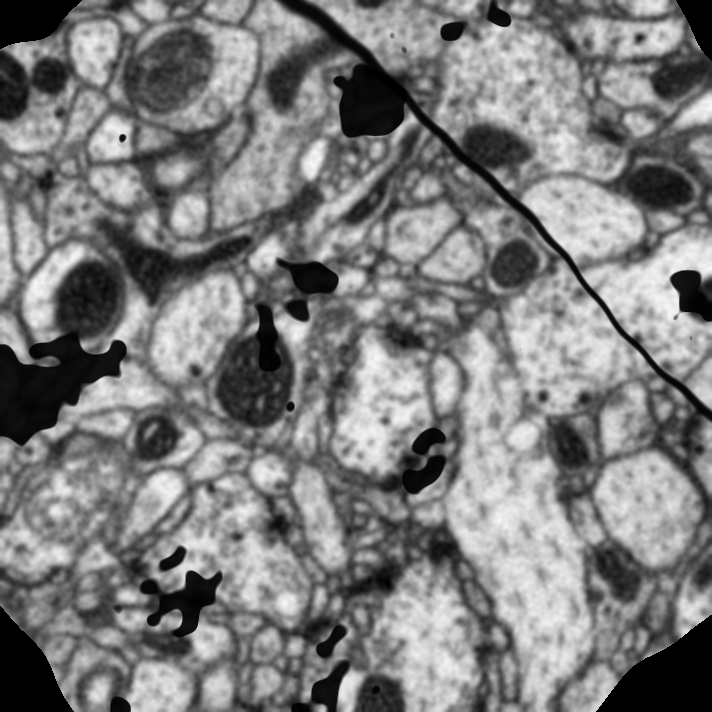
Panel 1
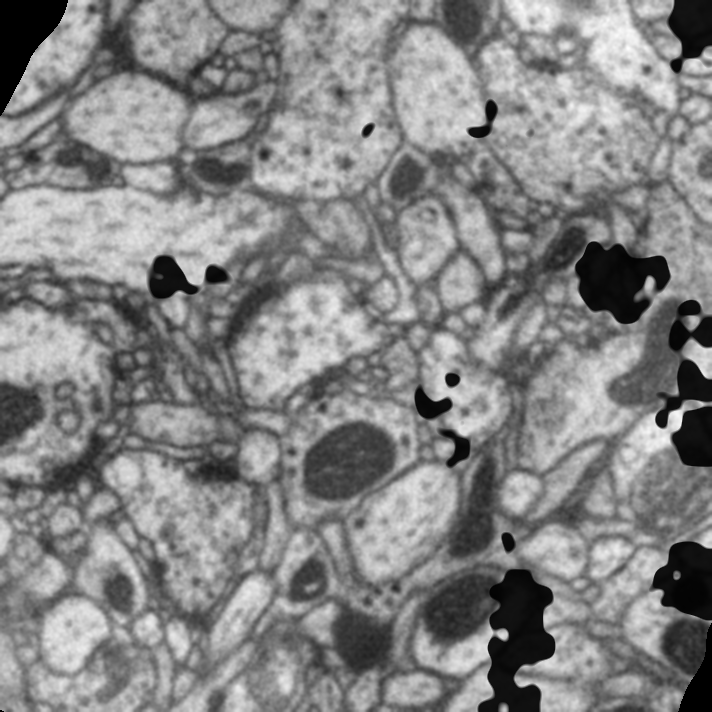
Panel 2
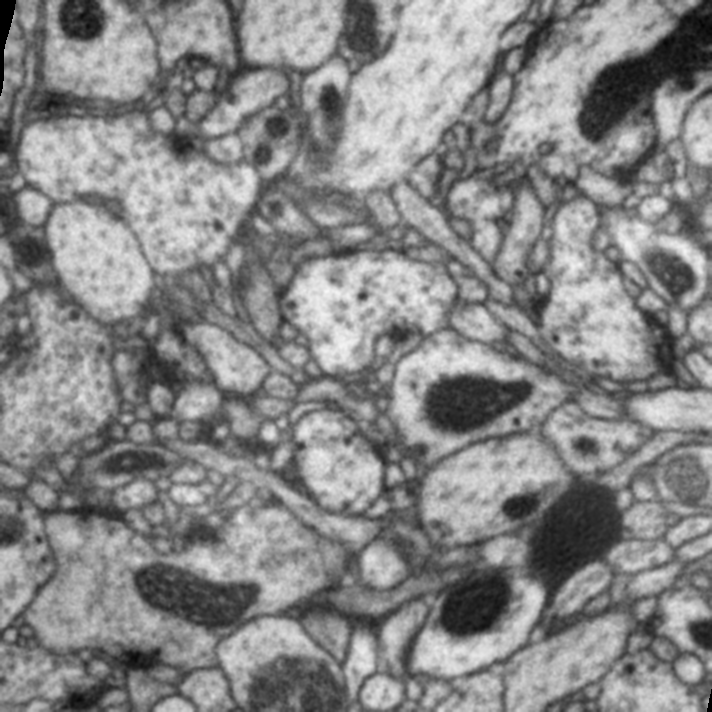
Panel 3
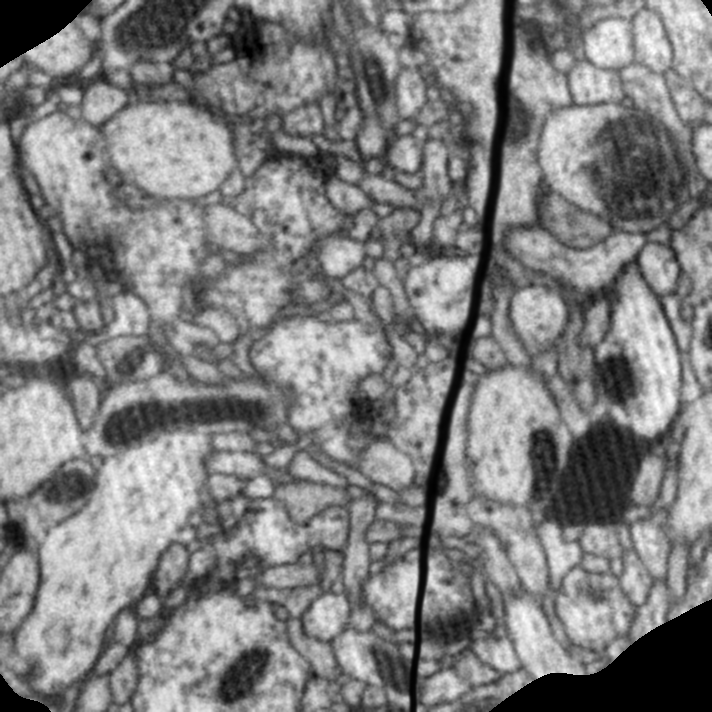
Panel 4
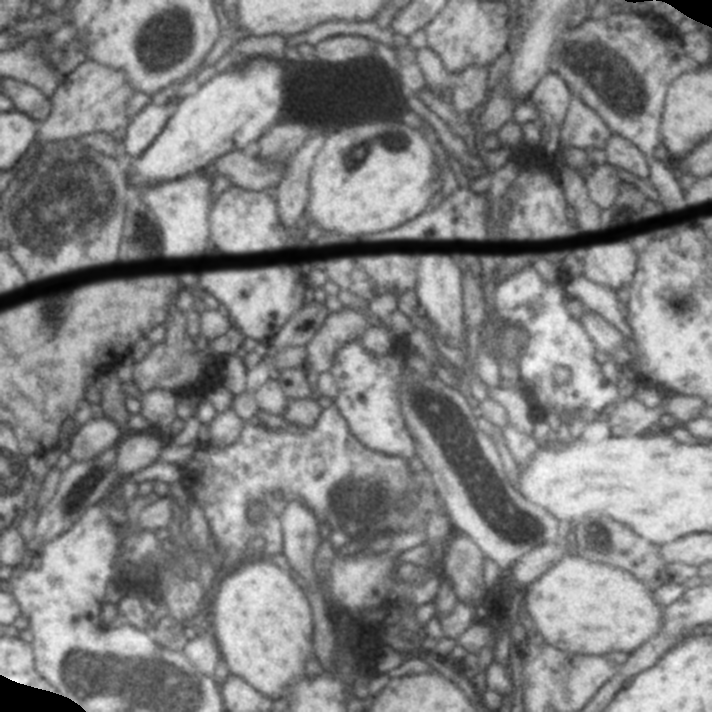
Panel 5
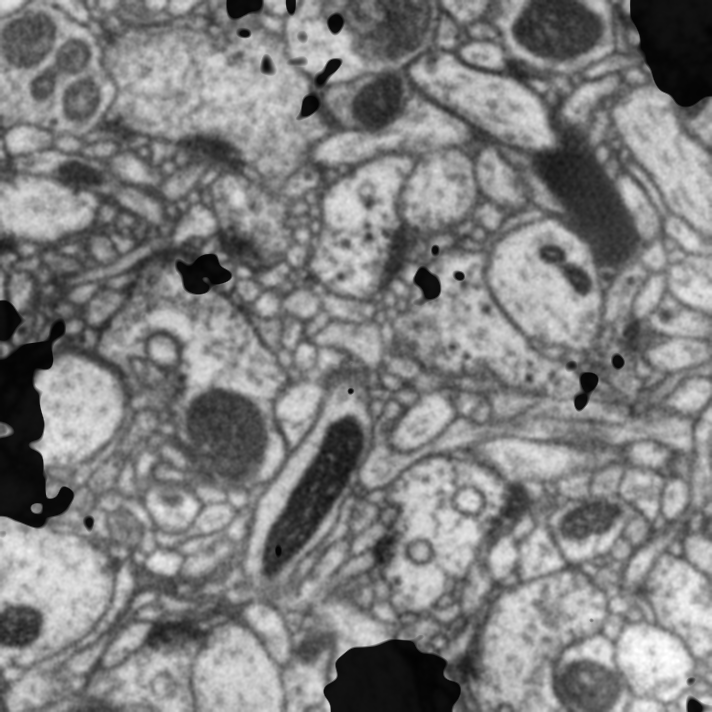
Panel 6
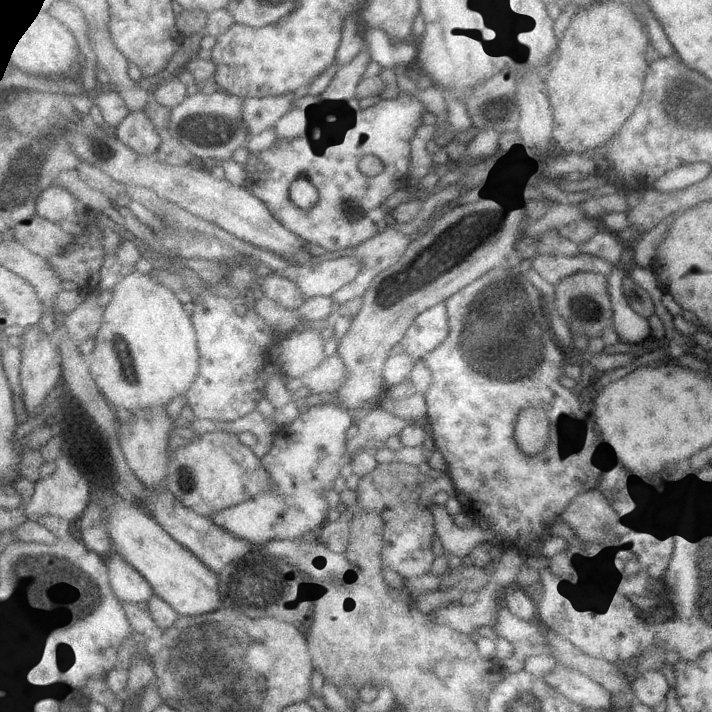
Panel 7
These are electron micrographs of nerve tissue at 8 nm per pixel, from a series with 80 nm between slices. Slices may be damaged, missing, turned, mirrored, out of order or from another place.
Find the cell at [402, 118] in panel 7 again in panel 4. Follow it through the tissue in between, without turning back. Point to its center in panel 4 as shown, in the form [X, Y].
[264, 530]

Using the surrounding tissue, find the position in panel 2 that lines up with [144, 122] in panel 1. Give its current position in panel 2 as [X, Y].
[627, 518]

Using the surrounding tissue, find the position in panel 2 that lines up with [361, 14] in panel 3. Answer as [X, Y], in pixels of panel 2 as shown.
[76, 163]

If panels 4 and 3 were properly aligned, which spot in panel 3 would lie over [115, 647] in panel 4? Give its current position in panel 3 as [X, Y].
[534, 19]

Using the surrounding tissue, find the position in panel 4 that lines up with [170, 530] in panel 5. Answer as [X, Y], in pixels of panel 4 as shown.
[287, 109]

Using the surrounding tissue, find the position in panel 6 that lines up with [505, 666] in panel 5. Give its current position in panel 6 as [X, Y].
[147, 634]

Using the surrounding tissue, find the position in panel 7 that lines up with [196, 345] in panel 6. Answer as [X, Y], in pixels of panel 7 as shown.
[498, 425]

